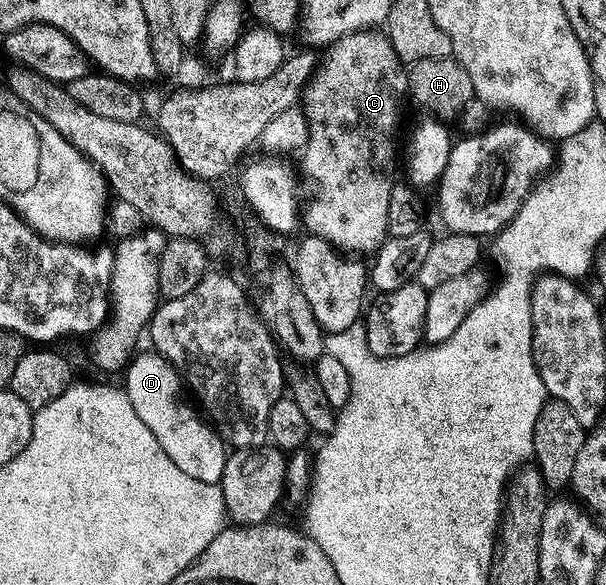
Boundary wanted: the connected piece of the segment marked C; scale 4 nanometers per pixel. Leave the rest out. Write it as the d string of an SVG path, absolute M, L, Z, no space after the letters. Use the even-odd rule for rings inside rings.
M374 28L360 29L358 33L345 35L341 40L334 41L332 45L326 46L322 54L323 62L318 63L317 68L312 72L306 88L301 96L301 108L307 117L308 123L308 140L301 150L303 156L303 173L311 180L311 185L315 188L315 194L311 197L311 202L301 213L301 221L307 224L306 232L308 234L325 239L336 250L347 253L367 253L374 254L375 250L383 246L387 240L387 216L389 215L389 195L393 188L391 176L395 173L395 132L399 129L399 108L403 105L404 99L408 96L408 70L403 62L399 61L398 55L393 49L393 43L386 32L376 31Z

